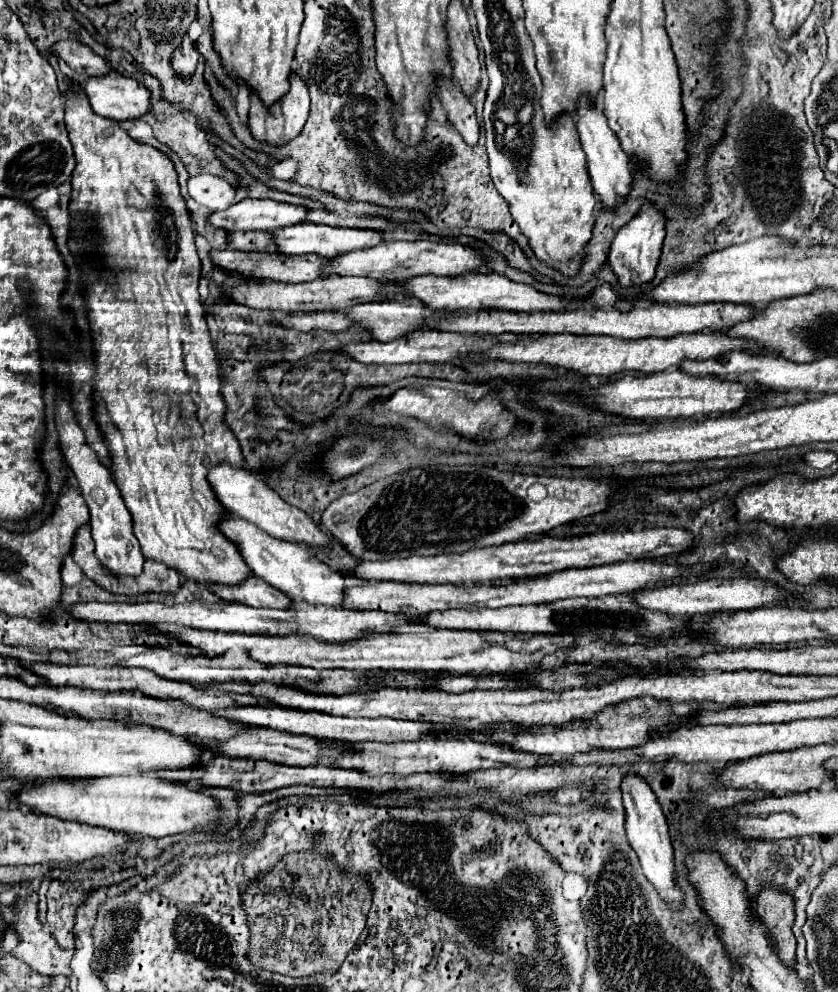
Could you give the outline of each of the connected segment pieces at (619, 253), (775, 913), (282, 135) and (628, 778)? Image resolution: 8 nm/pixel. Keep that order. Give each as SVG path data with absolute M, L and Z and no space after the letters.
M643 208L631 222L627 222L627 226L623 226L617 232L609 252L609 266L617 274L617 280L623 288L649 284L655 278L663 238L665 238L665 220L653 208Z
M765 884L755 902L755 908L761 922L775 936L775 946L783 962L795 966L795 936L791 932L795 910L793 910L793 898L789 896L789 892L783 892Z
M291 76L291 90L287 92L287 98L279 100L275 106L271 108L263 108L261 100L257 96L251 96L251 108L249 108L249 130L251 136L257 142L267 142L271 146L283 146L287 142L291 142L295 136L299 136L299 132L303 130L303 124L307 120L309 114L309 92L307 86L301 82L299 76Z
M627 772L621 780L621 794L623 794L623 806L625 806L625 832L627 838L637 852L641 860L643 874L647 880L657 888L659 896L667 900L671 906L681 906L683 892L675 886L675 868L673 868L673 848L669 840L669 830L667 830L667 818L661 812L661 806L657 802L657 796L653 794L651 786L645 782L643 776L637 776L633 772Z

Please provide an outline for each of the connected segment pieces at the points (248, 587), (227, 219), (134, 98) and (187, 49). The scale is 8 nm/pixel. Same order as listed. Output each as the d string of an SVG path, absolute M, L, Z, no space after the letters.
M251 576L251 580L245 580L243 584L231 584L223 588L215 588L215 584L205 584L205 586L225 602L241 602L255 608L281 608L281 610L291 606L287 594L279 592L277 588L255 576Z
M245 198L225 210L209 214L209 224L223 230L267 230L285 228L299 224L305 218L307 210L293 204L281 204L273 200L251 200Z
M97 76L79 82L91 110L111 120L135 120L149 108L149 90L133 78Z
M185 36L183 44L177 48L175 56L173 56L173 72L183 78L183 80L189 80L195 72L195 66L197 66L197 60L199 60L199 52L195 48L195 44Z

